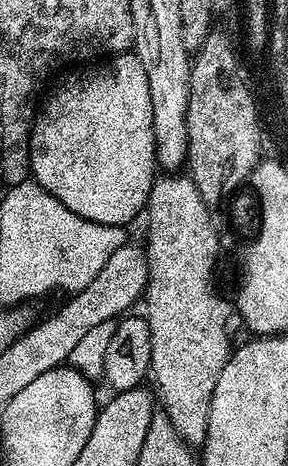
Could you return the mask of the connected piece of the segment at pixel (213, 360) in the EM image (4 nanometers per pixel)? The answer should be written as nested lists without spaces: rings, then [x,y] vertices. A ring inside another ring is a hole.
[[[161,175],[156,178],[149,192],[149,203],[147,206],[147,217],[149,213],[149,245],[144,246],[145,262],[149,264],[149,284],[145,286],[143,294],[143,316],[145,322],[149,324],[151,331],[151,377],[157,380],[156,396],[159,398],[159,405],[163,408],[163,415],[167,419],[171,419],[171,423],[175,427],[175,431],[184,441],[189,442],[190,446],[201,447],[205,444],[205,436],[207,435],[207,419],[211,411],[211,395],[215,395],[215,383],[219,383],[219,377],[223,375],[223,369],[229,361],[231,352],[231,344],[229,345],[229,309],[231,313],[231,305],[224,301],[223,298],[217,297],[217,293],[213,290],[213,268],[219,265],[219,254],[223,249],[222,238],[217,238],[217,229],[213,226],[213,217],[210,206],[205,204],[203,195],[199,195],[199,191],[195,187],[192,177],[188,175]]]

